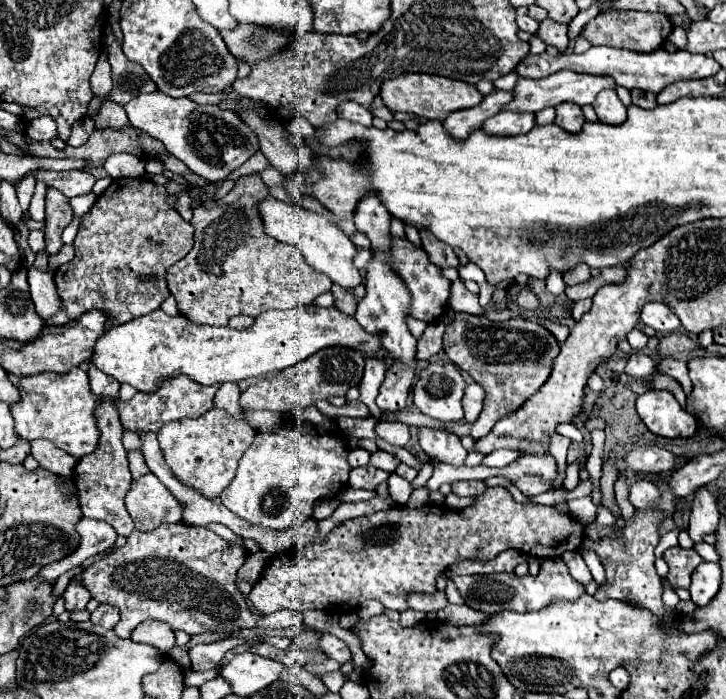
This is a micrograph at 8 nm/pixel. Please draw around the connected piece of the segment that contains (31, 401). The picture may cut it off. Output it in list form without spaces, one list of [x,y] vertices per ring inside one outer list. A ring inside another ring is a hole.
[[[77,366],[67,374],[43,372],[37,376],[23,376],[19,380],[17,376],[9,374],[9,378],[21,392],[21,402],[11,406],[11,414],[15,418],[15,430],[23,440],[51,440],[57,448],[65,450],[77,460],[97,448],[99,428],[95,420],[95,410],[103,400],[99,400],[99,396],[91,396],[85,368]]]

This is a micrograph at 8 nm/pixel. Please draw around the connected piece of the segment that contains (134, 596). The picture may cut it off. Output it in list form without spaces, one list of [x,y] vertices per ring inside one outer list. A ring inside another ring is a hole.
[[[161,524],[151,532],[133,530],[127,544],[103,560],[95,560],[79,574],[97,602],[117,606],[121,620],[117,636],[129,638],[131,630],[145,620],[163,620],[173,630],[187,634],[219,632],[233,634],[243,628],[293,628],[301,624],[295,610],[277,610],[273,614],[251,612],[237,586],[237,570],[247,552],[227,544],[205,526]],[[203,610],[213,610],[213,616]]]

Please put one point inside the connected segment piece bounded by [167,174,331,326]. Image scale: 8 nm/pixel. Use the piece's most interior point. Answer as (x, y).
(234, 268)

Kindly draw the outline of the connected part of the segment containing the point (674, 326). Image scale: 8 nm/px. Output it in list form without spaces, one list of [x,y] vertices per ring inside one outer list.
[[[649,302],[643,306],[641,322],[645,326],[651,326],[657,332],[663,332],[663,334],[681,330],[681,322],[673,314],[673,310],[667,308],[667,304],[659,304],[659,302]]]

